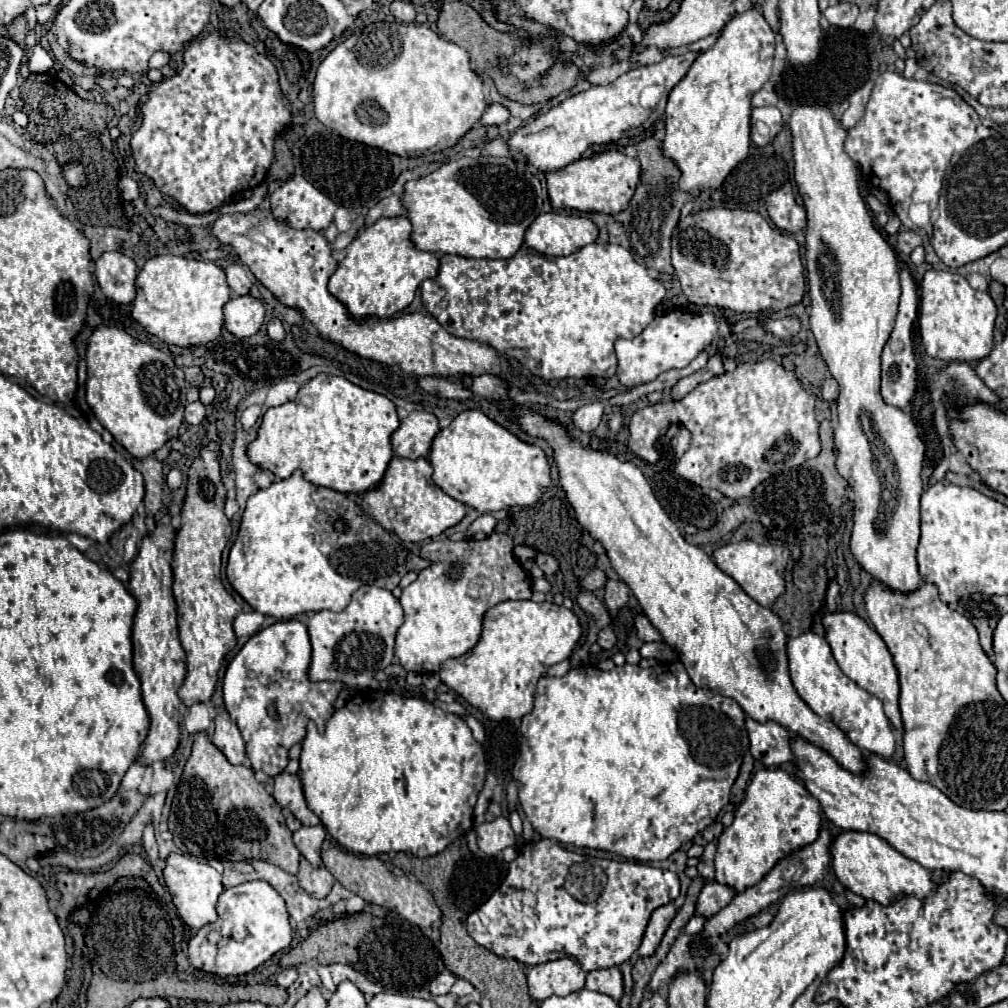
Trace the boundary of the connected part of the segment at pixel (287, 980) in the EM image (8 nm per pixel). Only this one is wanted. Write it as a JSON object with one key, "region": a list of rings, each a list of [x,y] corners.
{"region":[[[289,967],[289,969],[283,969],[283,971],[277,975],[277,985],[289,987],[295,979],[297,979],[297,969],[295,969],[295,967]]]}

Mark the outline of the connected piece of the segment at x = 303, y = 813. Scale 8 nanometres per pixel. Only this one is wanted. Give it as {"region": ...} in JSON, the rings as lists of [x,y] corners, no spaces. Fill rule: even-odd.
{"region":[[[287,771],[277,775],[273,797],[281,807],[289,809],[303,825],[319,825],[321,823],[321,819],[307,807],[303,783],[301,783],[299,775],[291,775]]]}

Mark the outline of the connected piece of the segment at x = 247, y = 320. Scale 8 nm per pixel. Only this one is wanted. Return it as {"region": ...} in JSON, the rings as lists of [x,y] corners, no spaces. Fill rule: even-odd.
{"region":[[[253,295],[235,297],[225,305],[225,329],[239,339],[257,335],[263,321],[265,321],[265,307]]]}

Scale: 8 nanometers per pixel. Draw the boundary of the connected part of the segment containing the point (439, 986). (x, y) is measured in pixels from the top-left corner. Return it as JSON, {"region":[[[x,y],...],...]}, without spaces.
{"region":[[[441,973],[429,983],[429,991],[431,991],[431,995],[447,995],[451,991],[451,987],[455,985],[455,981],[457,981],[457,977],[453,973]]]}

